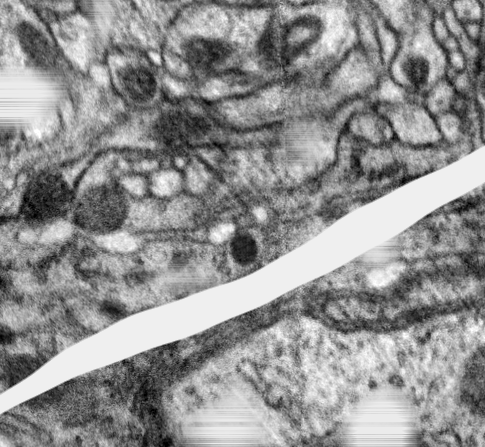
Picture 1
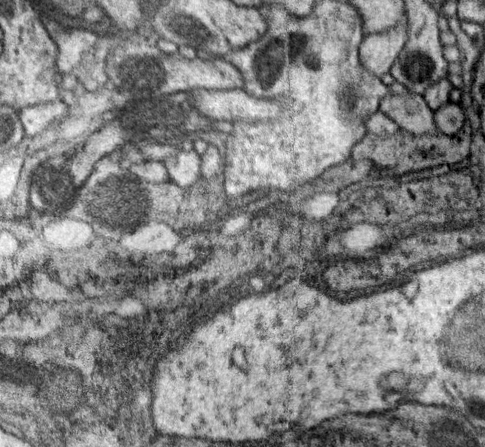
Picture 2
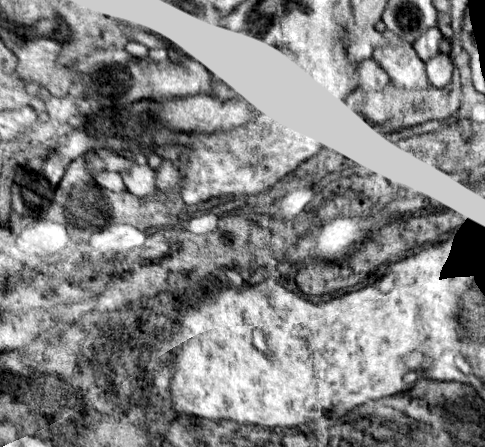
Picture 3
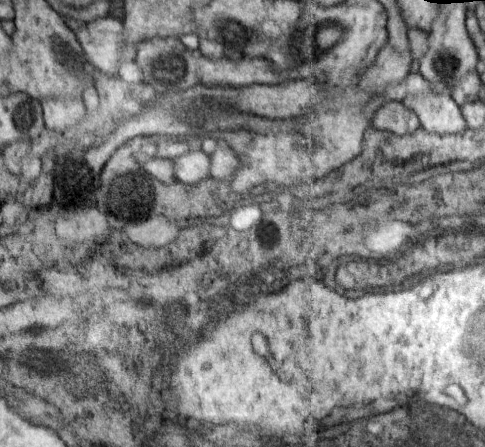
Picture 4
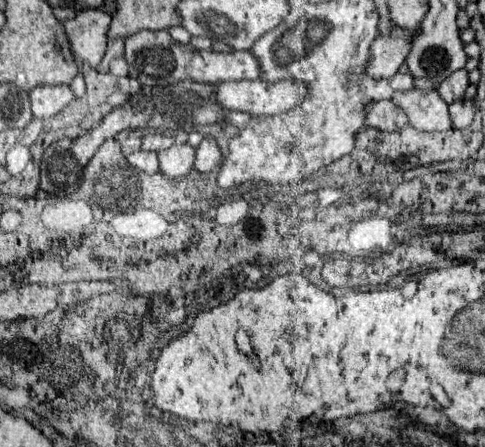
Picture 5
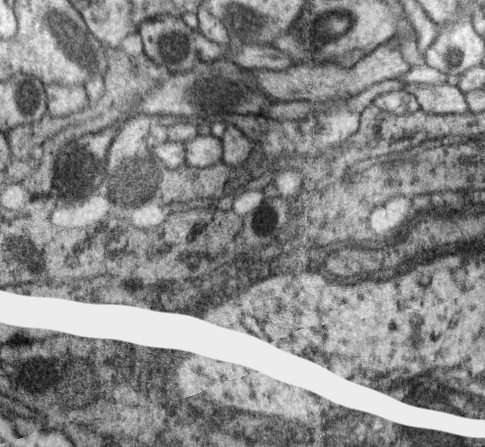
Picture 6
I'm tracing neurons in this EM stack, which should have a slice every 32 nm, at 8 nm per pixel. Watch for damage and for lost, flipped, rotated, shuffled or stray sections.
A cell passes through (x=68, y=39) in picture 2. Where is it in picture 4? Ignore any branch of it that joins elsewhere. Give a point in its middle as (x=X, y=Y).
(x=102, y=41)

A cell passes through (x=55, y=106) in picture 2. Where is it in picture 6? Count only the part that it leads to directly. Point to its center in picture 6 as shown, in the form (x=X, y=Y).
(x=64, y=102)

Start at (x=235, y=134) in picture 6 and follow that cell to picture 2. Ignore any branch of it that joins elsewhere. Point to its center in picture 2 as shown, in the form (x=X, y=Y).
(x=211, y=163)

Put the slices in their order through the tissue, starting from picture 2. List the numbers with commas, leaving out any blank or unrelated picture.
2, 3, 5, 4, 1, 6

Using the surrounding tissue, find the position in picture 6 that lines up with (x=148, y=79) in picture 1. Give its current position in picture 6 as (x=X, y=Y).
(x=182, y=40)

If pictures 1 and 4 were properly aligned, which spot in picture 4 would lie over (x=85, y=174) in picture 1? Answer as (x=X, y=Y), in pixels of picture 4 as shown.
(x=111, y=160)

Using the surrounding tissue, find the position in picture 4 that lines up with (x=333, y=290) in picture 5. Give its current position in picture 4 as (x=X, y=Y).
(x=348, y=292)

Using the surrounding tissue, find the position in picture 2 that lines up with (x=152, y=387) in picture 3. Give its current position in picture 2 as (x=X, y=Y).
(x=136, y=404)

